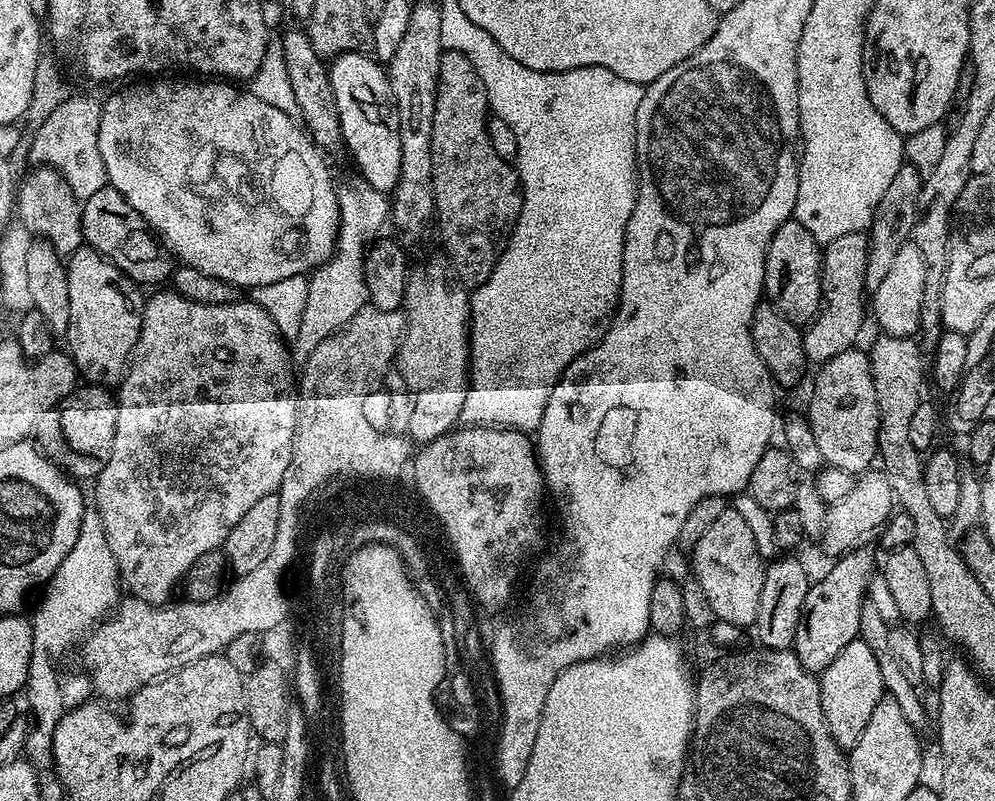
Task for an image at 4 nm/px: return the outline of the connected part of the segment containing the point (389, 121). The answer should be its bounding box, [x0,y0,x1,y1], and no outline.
[330,52,402,194]

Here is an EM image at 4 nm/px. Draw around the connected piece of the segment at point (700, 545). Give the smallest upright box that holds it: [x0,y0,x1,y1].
[690,506,766,630]

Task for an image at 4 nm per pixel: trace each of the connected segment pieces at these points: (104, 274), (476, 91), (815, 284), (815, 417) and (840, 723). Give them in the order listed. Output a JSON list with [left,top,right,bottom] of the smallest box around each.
[[66,247,145,385],[432,50,524,290],[764,218,822,326],[806,346,880,474],[819,638,885,750]]

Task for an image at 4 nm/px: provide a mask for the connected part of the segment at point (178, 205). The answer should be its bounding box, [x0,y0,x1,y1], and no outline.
[98,78,340,290]

